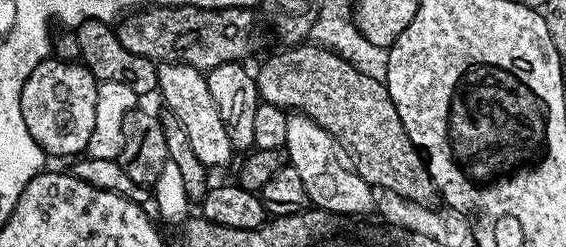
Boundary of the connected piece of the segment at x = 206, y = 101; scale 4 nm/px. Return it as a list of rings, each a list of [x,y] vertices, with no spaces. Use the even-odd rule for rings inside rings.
[[[160,63],[158,70],[158,95],[163,95],[163,100],[167,103],[166,111],[174,114],[177,122],[185,126],[185,134],[189,137],[189,143],[193,145],[197,158],[201,158],[201,162],[211,170],[229,163],[233,149],[229,142],[229,134],[225,134],[225,126],[221,122],[217,102],[213,102],[213,94],[209,94],[206,75],[200,69],[188,64]]]

